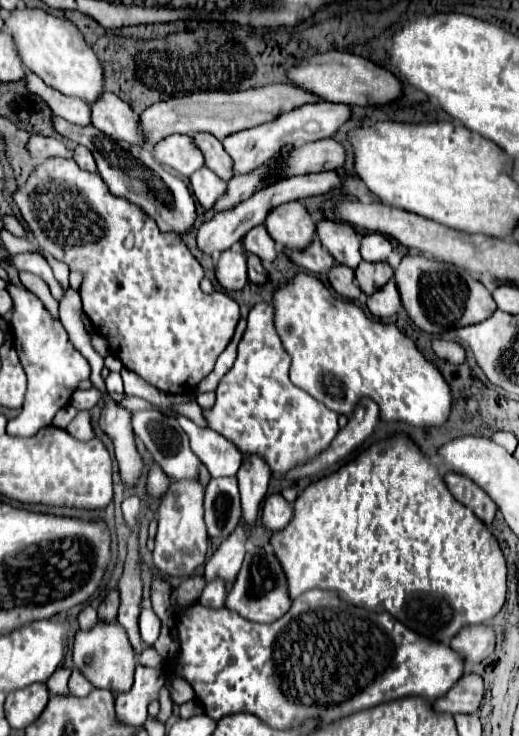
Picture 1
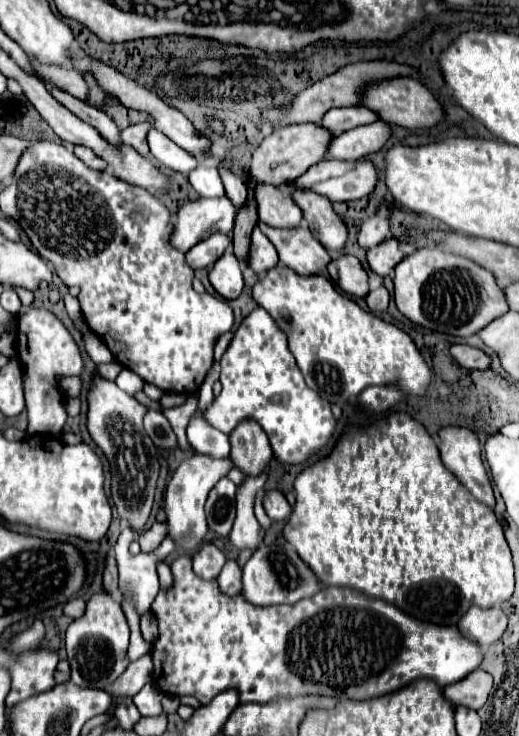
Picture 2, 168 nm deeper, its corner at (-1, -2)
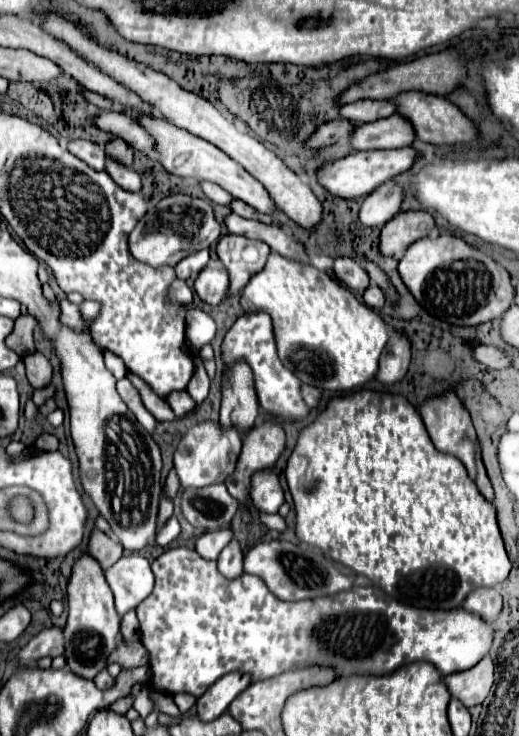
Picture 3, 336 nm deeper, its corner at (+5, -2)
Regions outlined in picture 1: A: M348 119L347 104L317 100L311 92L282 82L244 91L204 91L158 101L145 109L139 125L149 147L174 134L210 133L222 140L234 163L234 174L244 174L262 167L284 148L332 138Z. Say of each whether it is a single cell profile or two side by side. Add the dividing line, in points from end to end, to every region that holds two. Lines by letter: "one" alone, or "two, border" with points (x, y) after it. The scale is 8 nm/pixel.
A: two, border (318, 101), (301, 104), (262, 124), (232, 132), (222, 140)

